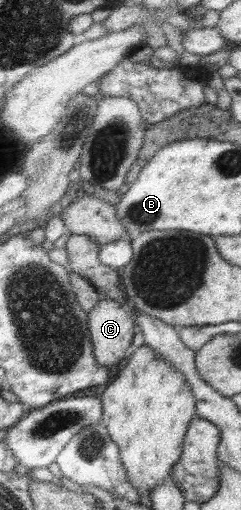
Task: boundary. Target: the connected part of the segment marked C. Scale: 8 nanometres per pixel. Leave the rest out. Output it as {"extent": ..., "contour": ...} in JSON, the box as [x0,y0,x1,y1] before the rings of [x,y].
{"extent":[87,298,137,369],"contour":[[[100,298],[87,319],[94,360],[105,368],[118,369],[137,330],[131,307]]]}

